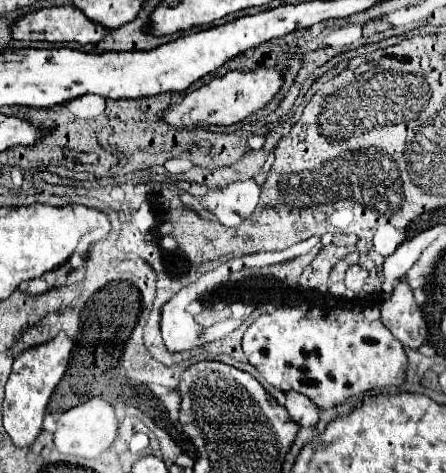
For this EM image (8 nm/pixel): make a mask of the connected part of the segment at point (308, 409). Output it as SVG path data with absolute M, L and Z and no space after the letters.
M288 391L286 393L286 405L284 405L290 413L290 417L300 425L300 427L316 427L318 425L318 417L320 417L320 409L302 393L296 391Z

